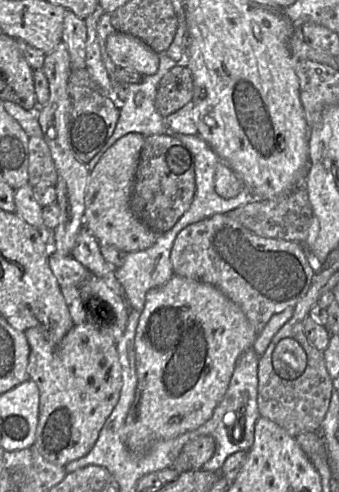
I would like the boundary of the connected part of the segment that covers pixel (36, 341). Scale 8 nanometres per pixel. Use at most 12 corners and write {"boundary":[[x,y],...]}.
{"boundary":[[94,322],[58,344],[25,332],[34,447],[65,467],[94,447],[122,389]]}

